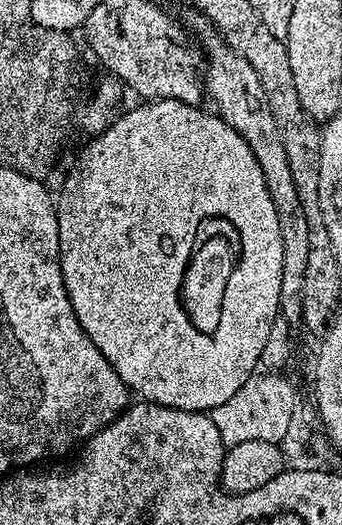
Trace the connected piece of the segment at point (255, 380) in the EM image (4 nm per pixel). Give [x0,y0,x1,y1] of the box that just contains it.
[211,372,298,447]

